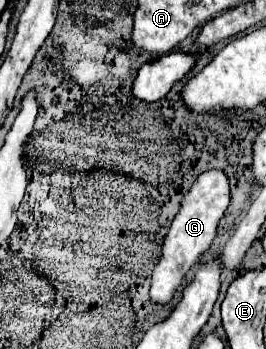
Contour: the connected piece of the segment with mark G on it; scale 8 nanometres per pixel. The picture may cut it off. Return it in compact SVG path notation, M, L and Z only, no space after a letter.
M211 169L201 173L193 187L185 193L177 215L171 221L171 227L165 235L161 257L153 269L153 283L151 283L151 299L157 303L167 303L175 289L183 283L187 271L201 261L203 253L209 249L211 241L217 235L217 223L223 217L229 205L229 179L221 169Z

